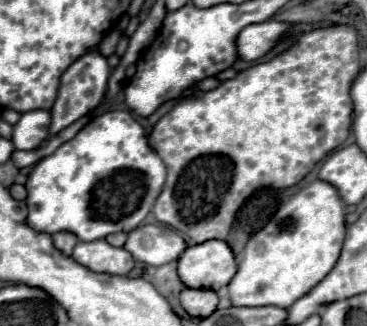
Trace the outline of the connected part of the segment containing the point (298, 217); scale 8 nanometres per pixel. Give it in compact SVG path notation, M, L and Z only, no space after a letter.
M321 179L297 191L277 209L271 221L249 239L237 257L237 273L227 285L231 303L245 307L291 307L297 299L307 295L339 259L345 237L345 207L337 189Z

